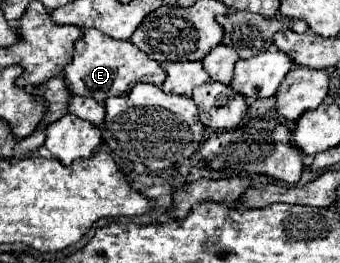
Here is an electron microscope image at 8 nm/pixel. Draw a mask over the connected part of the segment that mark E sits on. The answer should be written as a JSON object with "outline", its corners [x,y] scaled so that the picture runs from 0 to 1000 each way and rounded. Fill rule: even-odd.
{"outline":[[[247,110],[247,133],[224,156],[224,194],[212,240],[188,262],[188,308],[200,316],[200,346],[235,369],[271,369],[288,392],[306,392],[318,369],[376,354],[400,316],[447,316],[476,323],[488,300],[482,262],[424,209],[382,156],[335,156],[288,110]]]}

